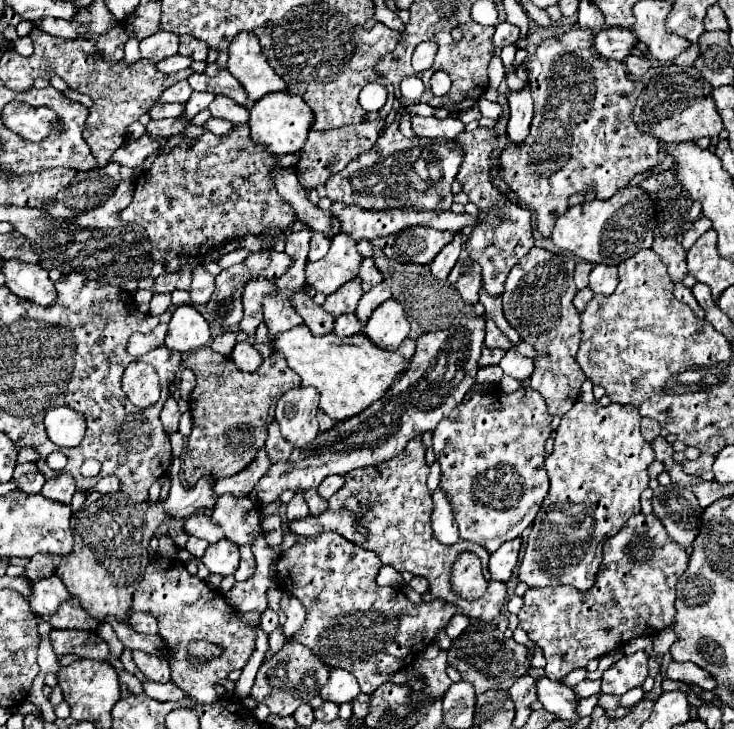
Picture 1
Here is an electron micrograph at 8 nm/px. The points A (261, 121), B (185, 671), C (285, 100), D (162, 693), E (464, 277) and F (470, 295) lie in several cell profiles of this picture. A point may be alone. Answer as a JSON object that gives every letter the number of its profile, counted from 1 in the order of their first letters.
{"A":1,"B":2,"C":1,"D":3,"E":4,"F":4}

